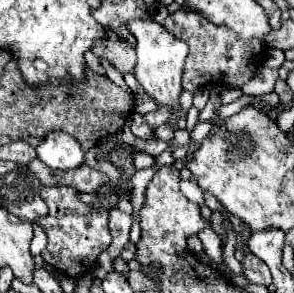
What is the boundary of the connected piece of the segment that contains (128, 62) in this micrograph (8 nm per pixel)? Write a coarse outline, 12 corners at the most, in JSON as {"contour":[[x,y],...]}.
{"contour":[[109,28],[107,40],[93,54],[121,74],[133,74],[135,50]]}

